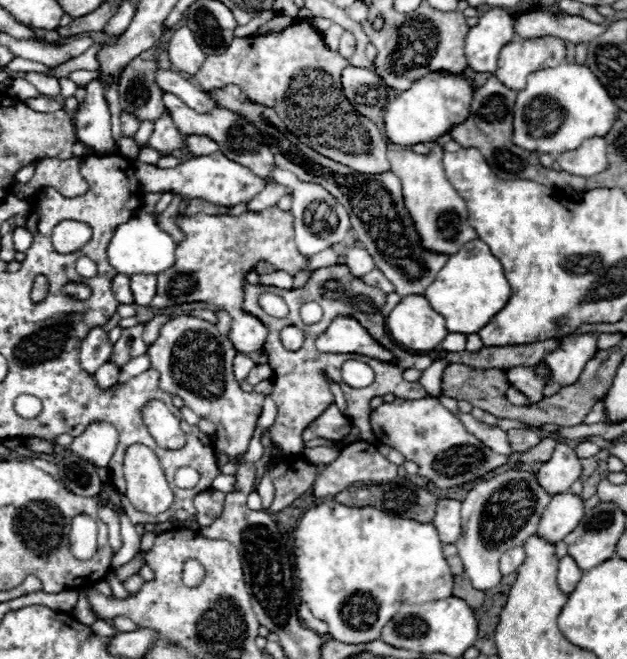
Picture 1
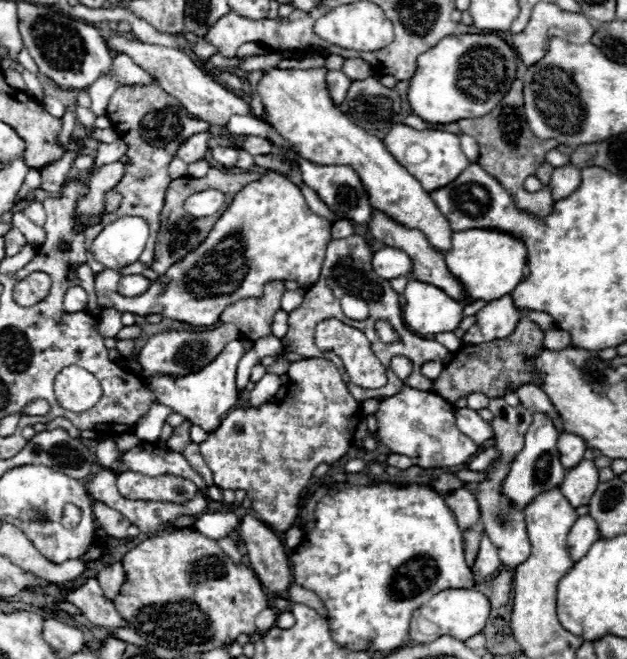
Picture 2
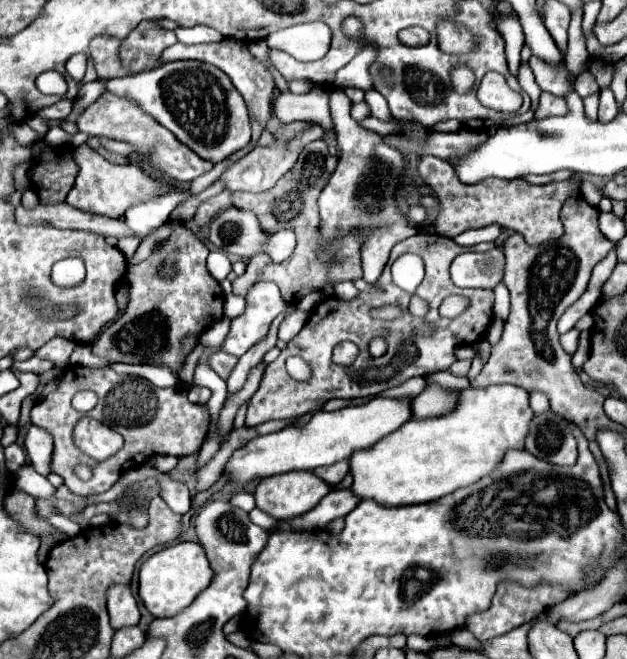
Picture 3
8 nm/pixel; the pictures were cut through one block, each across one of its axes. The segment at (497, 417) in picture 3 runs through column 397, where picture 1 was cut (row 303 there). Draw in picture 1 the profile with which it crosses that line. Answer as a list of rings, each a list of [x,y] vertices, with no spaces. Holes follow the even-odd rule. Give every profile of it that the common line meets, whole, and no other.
[[[482,240],[466,242],[458,254],[452,254],[446,266],[438,272],[438,278],[428,286],[426,298],[430,306],[446,318],[448,332],[462,332],[472,334],[482,330],[498,310],[506,306],[510,300],[510,284],[504,274],[504,266],[500,260],[490,252],[490,248]]]

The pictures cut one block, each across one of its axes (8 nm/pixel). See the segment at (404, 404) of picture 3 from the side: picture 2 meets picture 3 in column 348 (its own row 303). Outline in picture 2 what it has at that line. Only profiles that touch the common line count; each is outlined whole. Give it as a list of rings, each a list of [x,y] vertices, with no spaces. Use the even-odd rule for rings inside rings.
[[[410,280],[404,290],[404,324],[416,336],[454,332],[462,320],[462,304],[450,300],[440,288]]]

